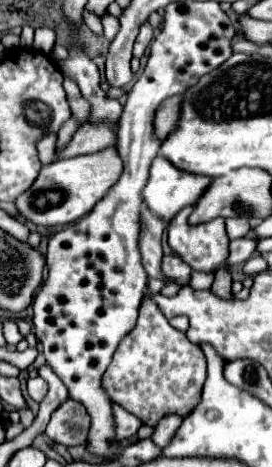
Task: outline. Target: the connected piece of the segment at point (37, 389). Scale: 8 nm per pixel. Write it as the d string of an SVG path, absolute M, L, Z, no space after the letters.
M28 377L28 395L34 399L34 401L42 401L44 395L46 395L46 381L42 377Z

